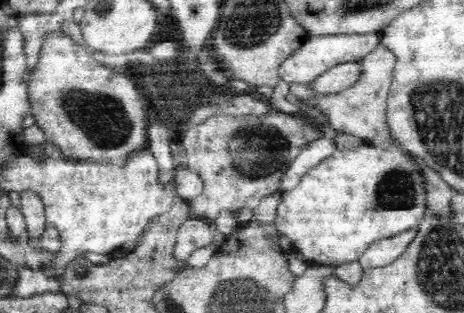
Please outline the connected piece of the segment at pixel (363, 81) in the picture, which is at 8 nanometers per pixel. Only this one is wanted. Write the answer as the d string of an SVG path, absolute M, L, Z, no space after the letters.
M383 44L361 60L359 79L347 89L337 93L315 93L308 84L291 84L290 99L308 106L309 112L315 113L338 133L355 135L379 149L389 149L396 143L387 128L387 97L393 81L396 56Z

